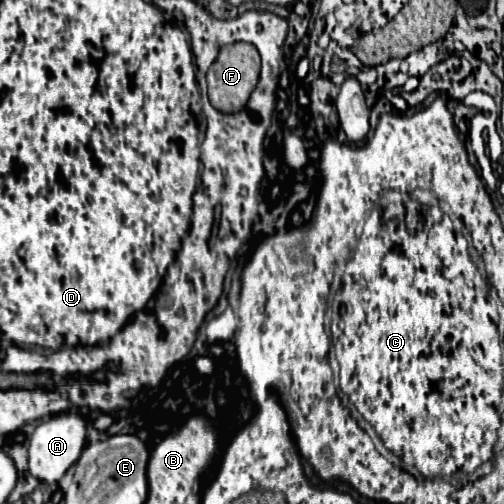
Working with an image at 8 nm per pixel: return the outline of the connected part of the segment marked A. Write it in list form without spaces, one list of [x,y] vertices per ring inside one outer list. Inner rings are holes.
[[[64,412],[46,422],[40,422],[30,438],[28,448],[28,466],[32,476],[48,484],[56,484],[64,476],[64,472],[78,460],[84,446],[86,446],[86,418],[82,414]]]

